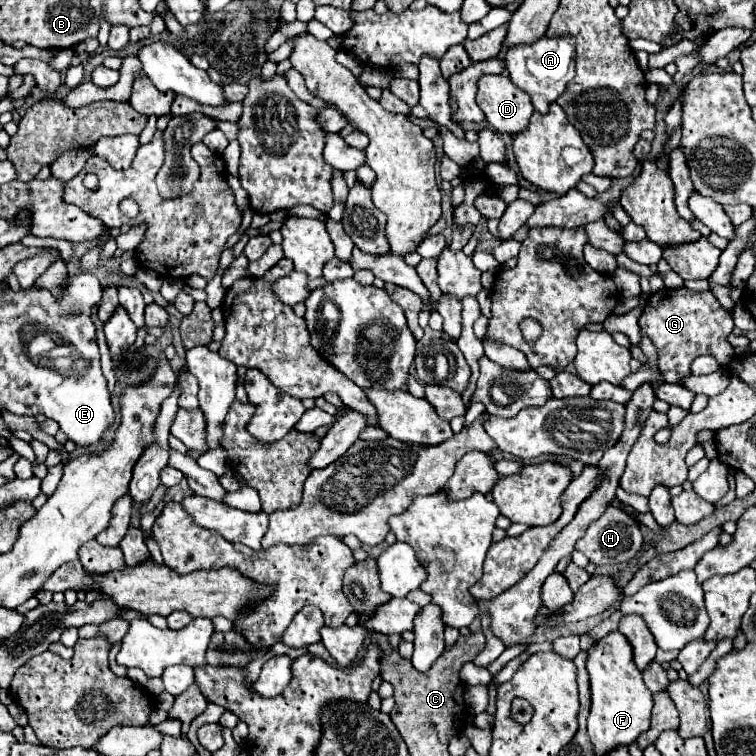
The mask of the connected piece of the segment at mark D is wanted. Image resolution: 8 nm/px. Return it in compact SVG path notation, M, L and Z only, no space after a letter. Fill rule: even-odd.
M485 74L477 80L477 106L499 134L525 130L533 114L529 94L513 86L505 74Z

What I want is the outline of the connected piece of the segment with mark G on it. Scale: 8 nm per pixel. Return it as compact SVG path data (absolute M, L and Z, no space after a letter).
M663 288L659 292L653 292L647 298L639 326L641 332L655 344L659 354L657 366L665 376L665 382L669 384L679 384L685 376L689 376L691 362L701 354L713 354L721 366L727 366L733 358L733 348L727 342L727 336L731 334L735 324L731 312L717 302L711 290L693 292L689 288Z

